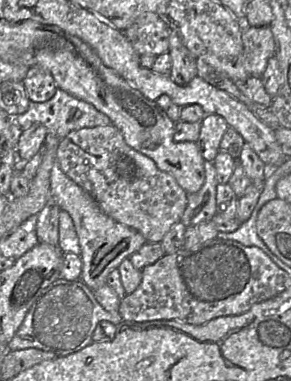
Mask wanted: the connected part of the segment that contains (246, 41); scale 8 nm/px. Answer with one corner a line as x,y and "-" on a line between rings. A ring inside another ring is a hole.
245,26
242,33
244,66
250,76
261,77
268,60
275,56
275,42
269,26

